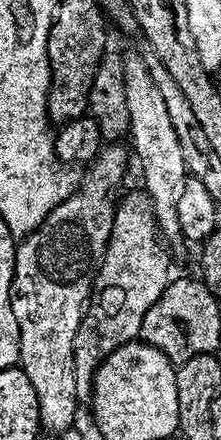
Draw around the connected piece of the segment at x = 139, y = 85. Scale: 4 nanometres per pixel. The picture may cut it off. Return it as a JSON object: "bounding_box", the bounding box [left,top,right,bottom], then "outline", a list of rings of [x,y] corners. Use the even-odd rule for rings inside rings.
{"bounding_box":[123,54,187,236],"outline":[[[140,54],[124,57],[123,75],[125,77],[125,105],[129,115],[127,136],[133,139],[132,151],[135,160],[141,163],[143,185],[157,220],[160,235],[181,236],[179,230],[179,198],[183,195],[183,186],[187,179],[187,169],[183,162],[183,150],[179,146],[179,138],[175,138],[175,126],[171,126],[171,118],[167,114],[167,106],[159,95],[159,86],[155,86],[155,78],[145,65]]]}

